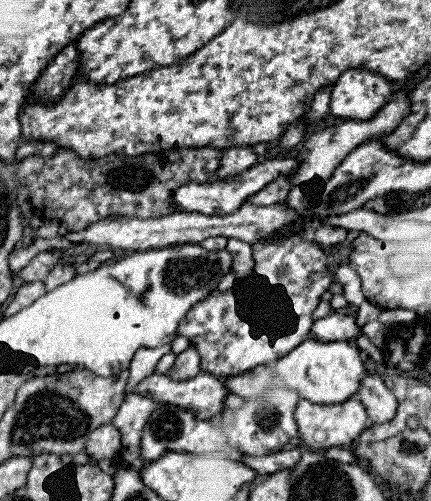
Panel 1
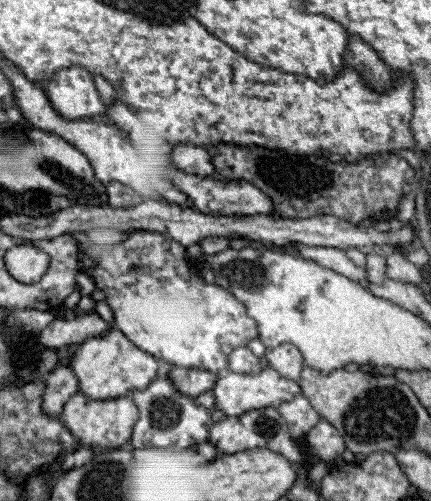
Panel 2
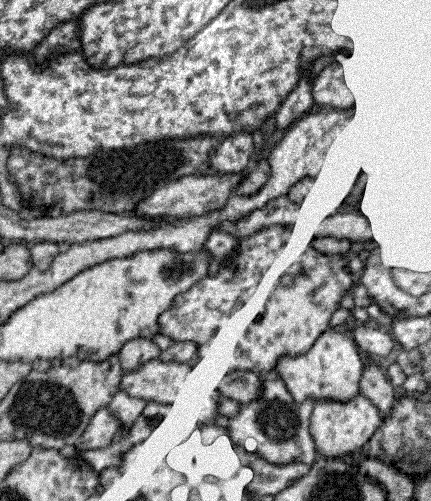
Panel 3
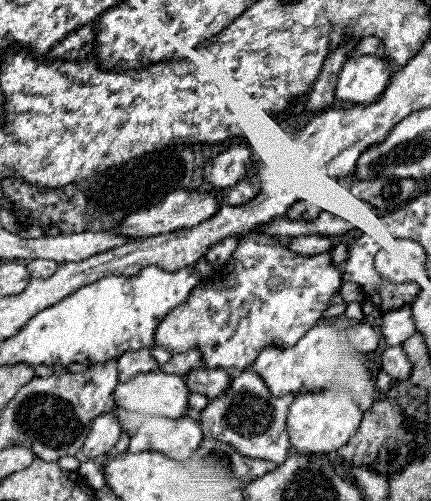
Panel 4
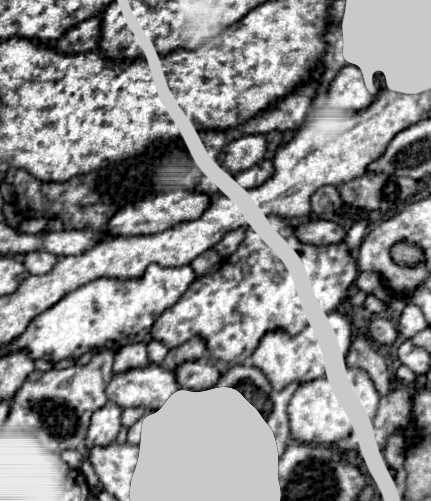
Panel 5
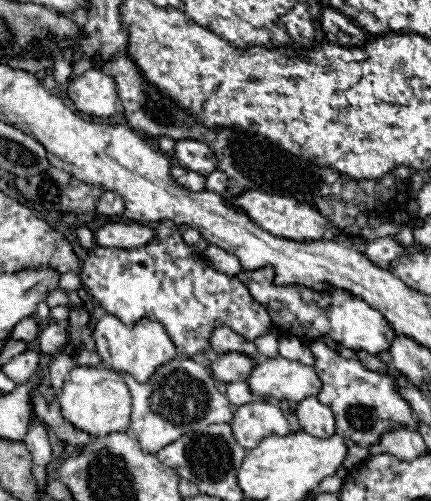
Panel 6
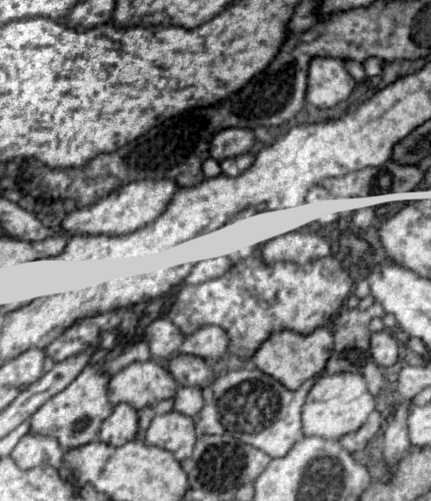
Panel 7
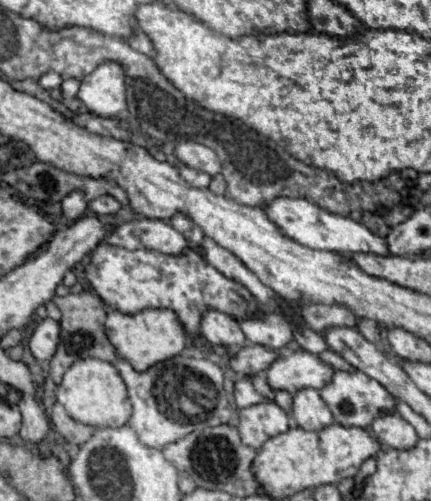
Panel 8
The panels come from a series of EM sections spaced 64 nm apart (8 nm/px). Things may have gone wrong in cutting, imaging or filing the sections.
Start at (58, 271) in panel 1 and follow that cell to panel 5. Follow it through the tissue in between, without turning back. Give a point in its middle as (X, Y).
(37, 263)

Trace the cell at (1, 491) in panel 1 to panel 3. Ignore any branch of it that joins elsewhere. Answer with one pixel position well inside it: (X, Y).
(0, 457)

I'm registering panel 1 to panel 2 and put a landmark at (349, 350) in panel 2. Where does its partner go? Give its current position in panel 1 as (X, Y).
(81, 350)

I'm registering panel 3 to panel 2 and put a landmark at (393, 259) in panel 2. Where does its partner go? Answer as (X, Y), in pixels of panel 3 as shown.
(28, 252)

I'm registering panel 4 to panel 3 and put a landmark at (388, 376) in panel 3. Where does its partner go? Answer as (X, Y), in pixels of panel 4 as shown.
(372, 374)

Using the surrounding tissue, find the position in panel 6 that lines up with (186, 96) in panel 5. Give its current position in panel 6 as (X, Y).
(249, 98)

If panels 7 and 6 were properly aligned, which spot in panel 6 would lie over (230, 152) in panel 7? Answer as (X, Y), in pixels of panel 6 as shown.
(198, 165)

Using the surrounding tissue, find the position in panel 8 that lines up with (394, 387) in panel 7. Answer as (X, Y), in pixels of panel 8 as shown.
(38, 379)

